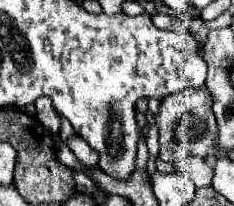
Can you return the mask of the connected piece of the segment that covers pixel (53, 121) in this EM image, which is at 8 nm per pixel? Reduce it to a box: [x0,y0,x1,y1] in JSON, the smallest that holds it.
[36,96,60,134]

